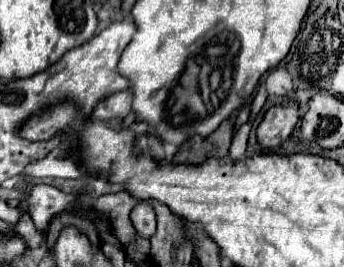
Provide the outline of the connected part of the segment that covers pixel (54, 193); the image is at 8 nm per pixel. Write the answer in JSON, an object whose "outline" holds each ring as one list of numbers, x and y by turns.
{"outline":[[36,184,30,188,30,196,28,196,28,214,32,216,34,224,38,226,38,230,44,230,48,220,62,212,62,210,72,210,76,196,74,194,64,194,54,186,46,186,46,184]]}

